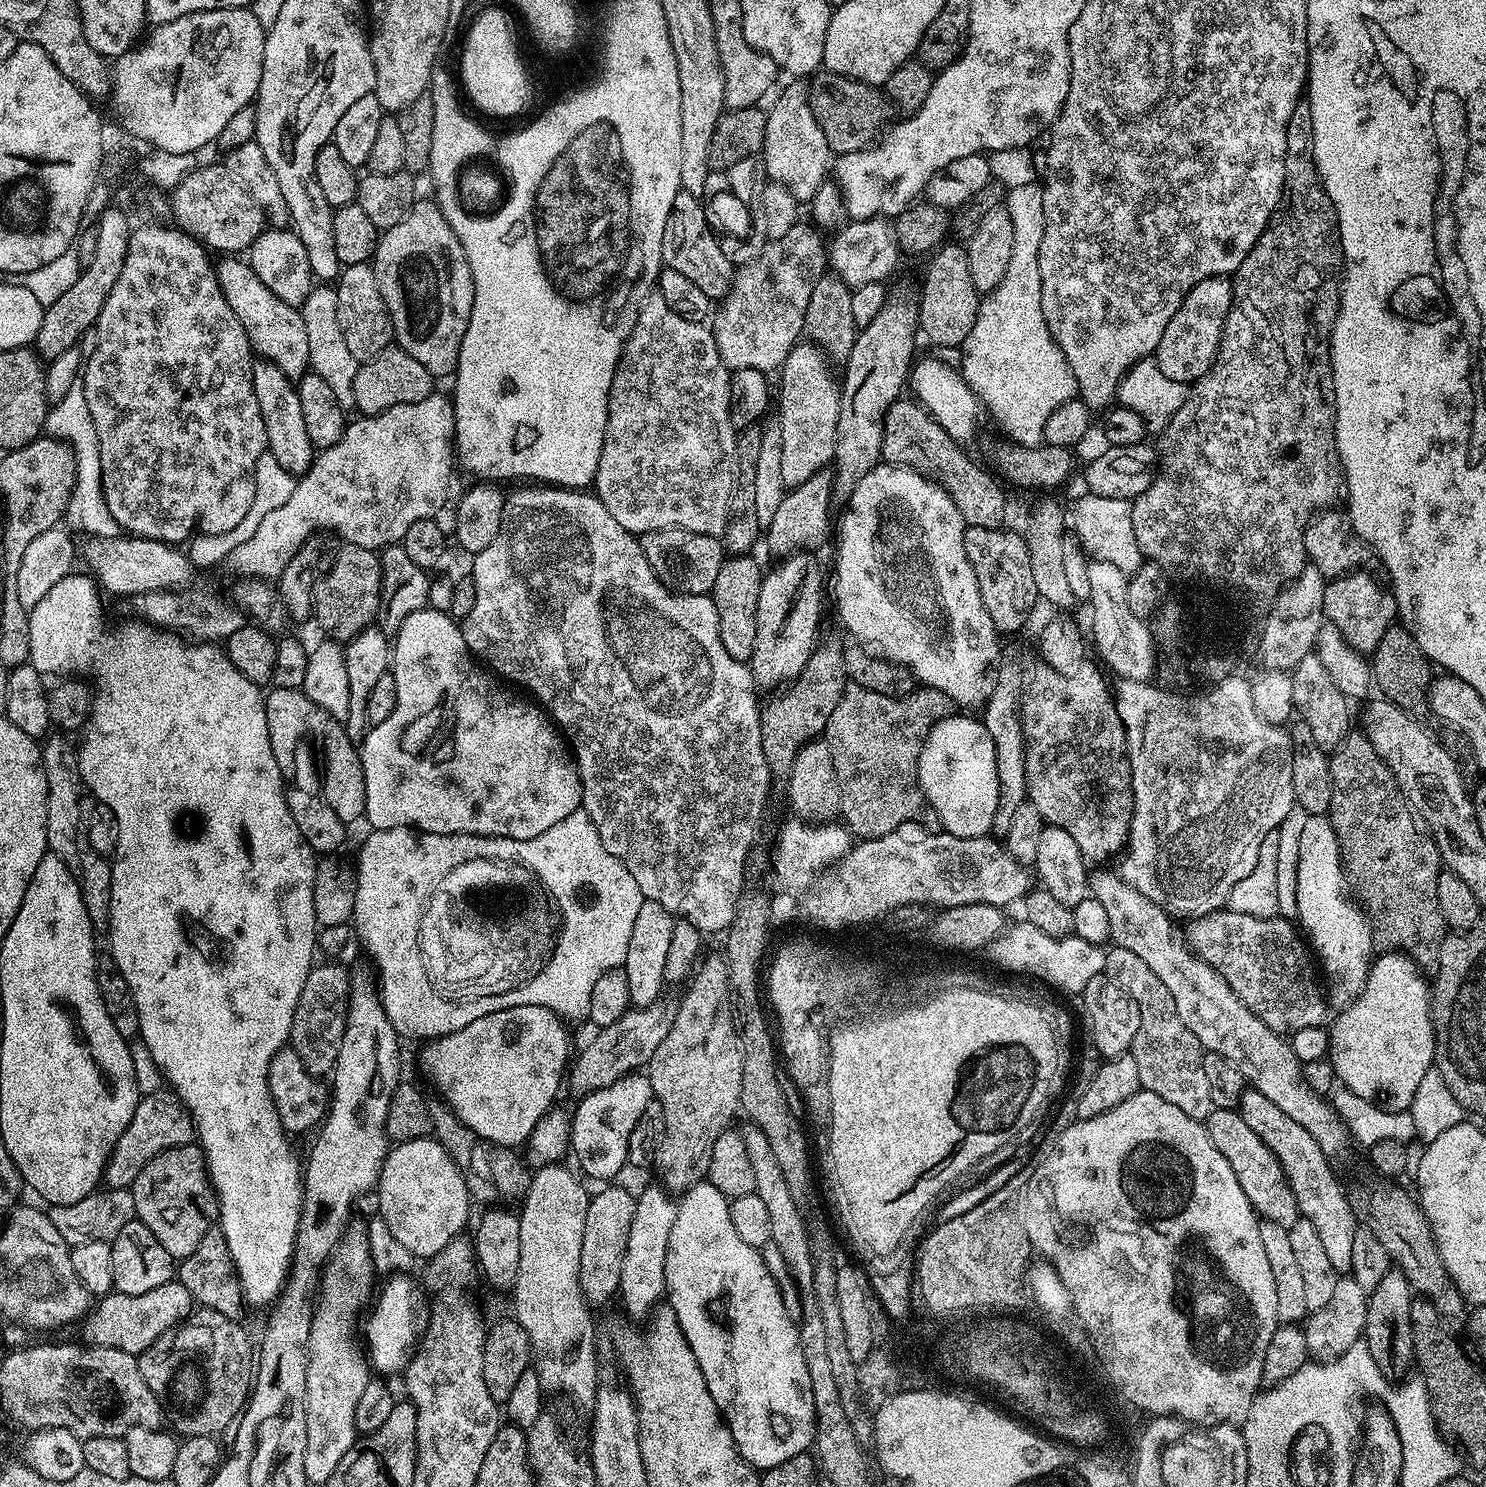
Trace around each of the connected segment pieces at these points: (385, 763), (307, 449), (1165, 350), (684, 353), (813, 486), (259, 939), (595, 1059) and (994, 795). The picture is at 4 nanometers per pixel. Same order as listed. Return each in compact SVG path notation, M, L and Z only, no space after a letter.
M424 608L421 612L412 610L407 613L392 644L390 671L394 678L394 686L398 686L398 702L390 718L386 718L386 722L371 725L367 734L364 735L363 742L358 746L362 770L366 778L364 814L372 828L415 828L417 832L443 836L474 834L475 836L505 836L515 840L529 840L538 838L538 834L546 834L550 826L562 822L562 818L574 814L581 807L584 787L580 781L580 770L576 766L573 753L566 747L565 737L558 731L552 717L539 703L531 699L523 700L520 696L512 697L511 687L501 683L491 671L476 672L475 666L477 667L460 633L460 624L447 611L435 612L432 608Z
M259 358L252 362L252 381L254 398L258 398L258 410L262 410L262 422L266 426L266 450L274 454L282 470L297 478L303 476L310 470L314 449L302 415L302 402L298 398L297 385L286 374L282 374L282 370L274 366L274 362Z
M1211 276L1186 294L1182 306L1174 310L1174 318L1166 322L1166 330L1162 330L1162 338L1154 353L1157 366L1174 382L1182 382L1191 386L1202 379L1216 360L1216 352L1220 349L1220 339L1226 326L1226 318L1232 305L1232 280L1227 276Z
M658 294L649 296L638 314L638 322L634 326L630 338L624 344L624 353L612 379L610 398L608 399L606 438L594 481L595 495L599 496L600 501L606 506L606 510L610 510L610 514L614 514L618 526L622 526L633 534L661 532L663 528L685 528L688 532L697 532L717 538L723 537L728 528L730 513L733 511L733 509L731 510L732 495L736 492L736 479L742 476L742 465L736 441L738 429L732 423L732 415L730 414L731 385L732 372L724 365L723 358L718 352L713 329L707 323L686 322L686 318L674 314L674 310L670 310L670 306L666 306L666 298L662 298Z
M825 470L808 478L802 486L785 491L782 503L774 514L774 522L766 529L768 548L776 558L792 556L796 552L817 550L828 540L828 535L834 532L834 512L832 516L832 482L834 476L831 471Z
M73 574L62 578L58 586L38 602L38 606L31 608L28 614L28 625L30 626L30 650L28 651L27 663L33 664L41 674L53 672L56 678L63 677L65 674L75 674L80 678L89 678L93 676L96 679L94 683L94 695L92 697L92 711L88 714L88 723L82 729L84 741L79 741L76 757L78 758L78 770L80 778L84 781L85 789L90 793L93 792L110 811L116 815L116 857L111 857L112 866L112 885L110 886L110 922L108 923L107 935L112 936L112 948L110 955L122 970L122 978L126 978L126 986L130 986L130 994L134 998L134 1006L138 1010L138 1022L140 1023L139 1039L146 1042L148 1054L154 1058L159 1075L168 1079L167 1087L176 1093L176 1096L184 1104L184 1107L192 1113L192 1122L196 1125L196 1140L201 1148L204 1149L204 1160L208 1164L208 1177L212 1180L212 1187L216 1189L216 1199L218 1201L218 1227L220 1232L226 1238L228 1253L232 1259L232 1264L236 1268L236 1279L240 1281L240 1290L244 1293L245 1305L256 1308L267 1309L276 1303L277 1297L284 1291L284 1281L288 1278L288 1270L292 1267L292 1251L296 1246L296 1231L300 1229L300 1211L304 1206L304 1181L302 1179L302 1160L296 1157L296 1152L292 1149L289 1133L284 1131L282 1122L278 1118L278 1110L274 1106L274 1098L270 1094L270 1082L268 1081L268 1071L270 1062L278 1050L289 1043L292 1035L292 1023L294 1022L294 1010L298 1006L298 997L302 995L302 986L306 986L306 978L310 970L314 967L312 955L317 955L318 945L318 925L315 918L314 908L314 886L316 867L318 865L317 853L312 851L310 845L302 838L302 834L295 824L294 818L290 814L288 805L288 793L286 791L286 781L284 775L280 772L278 762L274 758L274 750L270 746L270 730L266 726L266 706L264 705L265 693L261 685L250 682L242 670L230 662L227 651L223 647L217 646L212 642L182 642L177 633L167 630L161 630L152 627L147 622L132 622L129 628L120 628L113 636L107 636L104 633L104 604L100 601L102 597L101 589L97 581L91 575L79 576Z
M663 1003L649 1004L647 1008L629 1010L614 1026L599 1029L596 1037L585 1046L580 1058L575 1059L570 1070L570 1084L577 1088L577 1093L584 1094L598 1090L602 1086L610 1086L623 1076L633 1075L637 1070L643 1069L654 1058L654 1050L658 1050L662 1038L672 1025L672 1016L663 1008Z
M953 714L945 716L930 730L918 758L918 782L927 800L936 812L939 827L958 838L978 838L992 831L994 812L998 805L998 775L994 766L994 742L986 734L983 719L972 714Z

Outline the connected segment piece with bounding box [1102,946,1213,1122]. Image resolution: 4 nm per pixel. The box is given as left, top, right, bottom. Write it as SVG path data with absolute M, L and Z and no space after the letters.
M1115 946L1105 951L1102 974L1127 996L1134 998L1138 1006L1140 1025L1130 1051L1138 1066L1141 1089L1158 1094L1158 1098L1166 1098L1170 1106L1178 1106L1178 1110L1190 1118L1207 1121L1213 1107L1209 1083L1202 1068L1205 1051L1182 1018L1178 1018L1178 1010L1174 1010L1174 1002L1166 986L1162 986L1162 982L1158 982L1158 978L1154 978L1151 970L1141 960L1134 958L1134 954Z

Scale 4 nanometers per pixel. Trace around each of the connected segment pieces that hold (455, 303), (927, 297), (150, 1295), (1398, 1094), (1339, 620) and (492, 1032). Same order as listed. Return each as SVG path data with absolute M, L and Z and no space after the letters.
M417 199L410 214L406 214L398 226L383 229L370 263L378 278L378 290L382 290L386 310L392 319L395 343L406 354L410 354L410 358L418 358L418 362L426 366L432 377L451 377L456 370L462 338L468 329L474 306L474 278L470 262L462 250L462 242L458 242L450 222L446 222L446 214L442 214L435 199Z
M945 243L931 253L932 261L924 272L924 285L919 285L918 288L920 297L918 328L923 335L924 332L928 335L930 343L937 344L940 348L959 349L970 334L970 326L974 326L982 296L977 292L974 282L970 282L967 247L952 243Z
M176 1278L162 1286L154 1286L154 1290L146 1290L146 1294L122 1294L113 1290L95 1301L82 1324L83 1339L98 1348L117 1348L139 1357L158 1338L179 1328L193 1311L194 1301L190 1290Z
M1397 950L1394 952L1380 952L1373 959L1371 968L1368 969L1368 977L1366 978L1366 986L1361 994L1349 1008L1343 1009L1339 1013L1340 1016L1336 1021L1331 1021L1330 1031L1328 1033L1328 1055L1327 1059L1331 1060L1334 1070L1336 1071L1337 1081L1341 1085L1345 1084L1356 1100L1365 1100L1371 1104L1379 1104L1382 1110L1387 1112L1407 1112L1408 1107L1414 1102L1414 1094L1418 1091L1418 1086L1425 1076L1426 1070L1434 1067L1436 1059L1436 1032L1432 1029L1432 1001L1430 999L1429 981L1424 981L1425 973L1414 963L1411 958L1405 956L1403 952Z
M1357 570L1346 576L1329 579L1322 594L1325 621L1336 626L1342 638L1346 638L1354 650L1365 654L1371 654L1378 642L1382 642L1382 634L1393 627L1398 616L1396 600L1391 591L1385 585L1383 588L1368 572L1371 571Z
M542 1006L497 1007L494 1014L486 1018L477 1018L454 1033L429 1039L424 1044L424 1053L420 1060L424 1063L424 1072L432 1079L444 1102L451 1105L456 1116L482 1138L495 1144L515 1149L516 1144L523 1145L528 1135L538 1126L538 1122L553 1107L556 1095L560 1092L560 1083L565 1083L570 1068L568 1051L572 1044L568 1041L569 1025L556 1012Z

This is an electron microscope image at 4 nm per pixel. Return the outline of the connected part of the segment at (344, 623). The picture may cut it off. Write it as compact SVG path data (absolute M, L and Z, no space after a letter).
M349 544L337 551L330 570L316 583L312 595L312 610L315 623L320 623L320 628L325 632L325 637L336 642L347 642L357 636L364 628L369 627L377 619L380 610L380 587L382 586L382 566L380 557L371 548Z

